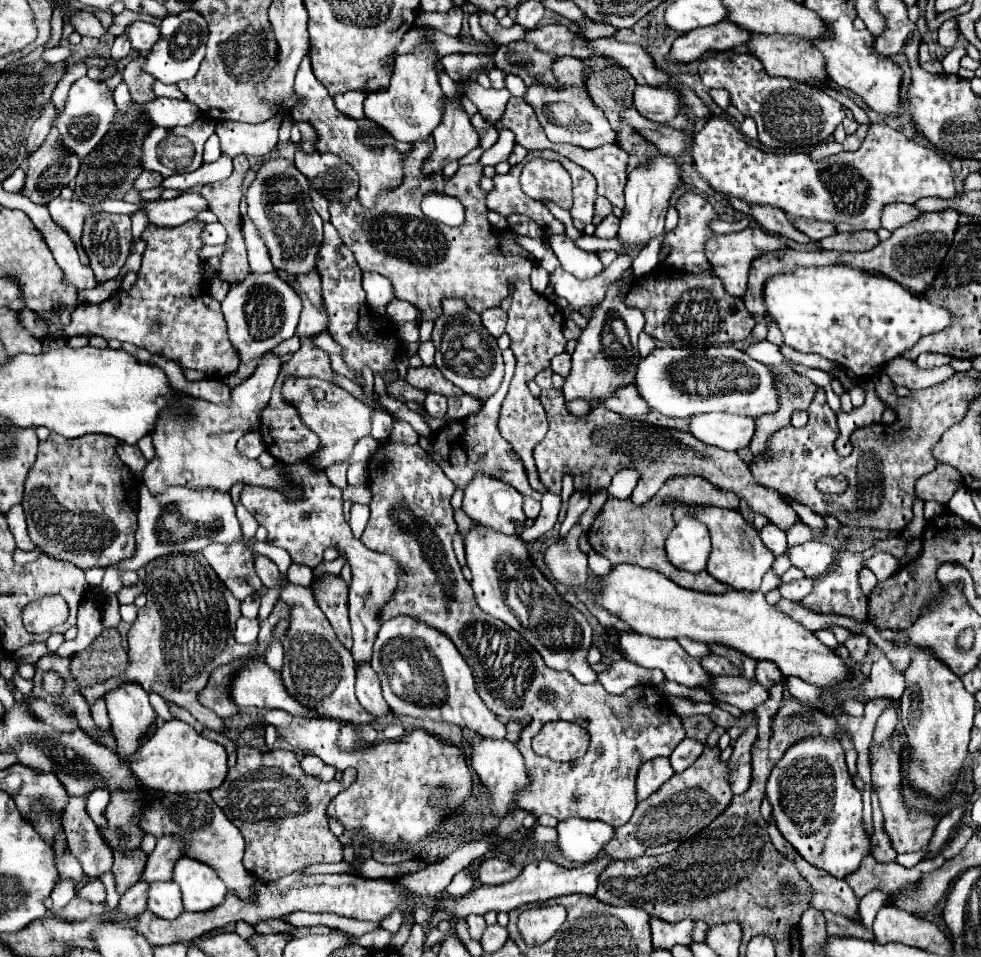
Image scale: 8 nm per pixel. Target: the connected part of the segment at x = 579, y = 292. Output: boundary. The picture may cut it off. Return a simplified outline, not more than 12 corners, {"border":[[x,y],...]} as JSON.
{"border":[[618,256],[592,280],[576,280],[556,268],[550,272],[554,292],[570,302],[570,310],[592,306],[610,282],[632,266]]}

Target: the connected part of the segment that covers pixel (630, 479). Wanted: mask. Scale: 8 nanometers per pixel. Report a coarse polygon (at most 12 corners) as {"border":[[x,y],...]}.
{"border":[[620,470],[608,486],[608,496],[630,498],[638,472]]}

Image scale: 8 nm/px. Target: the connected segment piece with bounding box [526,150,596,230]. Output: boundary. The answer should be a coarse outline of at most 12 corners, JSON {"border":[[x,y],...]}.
{"border":[[552,150],[528,152],[566,166],[574,184],[572,224],[584,230],[594,218],[594,178]]}

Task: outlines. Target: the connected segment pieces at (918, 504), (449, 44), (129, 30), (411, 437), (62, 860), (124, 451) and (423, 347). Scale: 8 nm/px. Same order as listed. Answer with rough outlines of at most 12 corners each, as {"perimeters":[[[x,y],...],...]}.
{"perimeters":[[[916,496],[914,518],[902,534],[922,536],[926,526],[922,508],[924,500]],[[436,32],[432,40],[440,58],[454,52],[494,52],[494,46],[462,44]],[[142,20],[128,24],[132,48],[150,50],[160,30]],[[396,420],[390,438],[418,442],[420,436],[408,422]],[[70,852],[56,856],[60,878],[82,880],[82,866]],[[118,446],[118,456],[142,476],[148,460],[138,446]],[[422,342],[418,346],[418,356],[424,366],[434,364],[434,342]]]}

